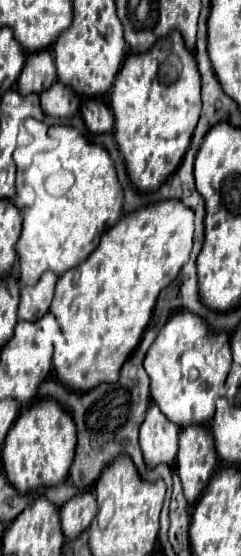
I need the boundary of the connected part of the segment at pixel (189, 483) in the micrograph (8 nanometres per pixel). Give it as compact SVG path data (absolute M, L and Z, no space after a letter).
M201 425L183 427L179 435L177 473L183 483L183 493L189 505L193 505L207 487L217 465L217 451L211 433Z

